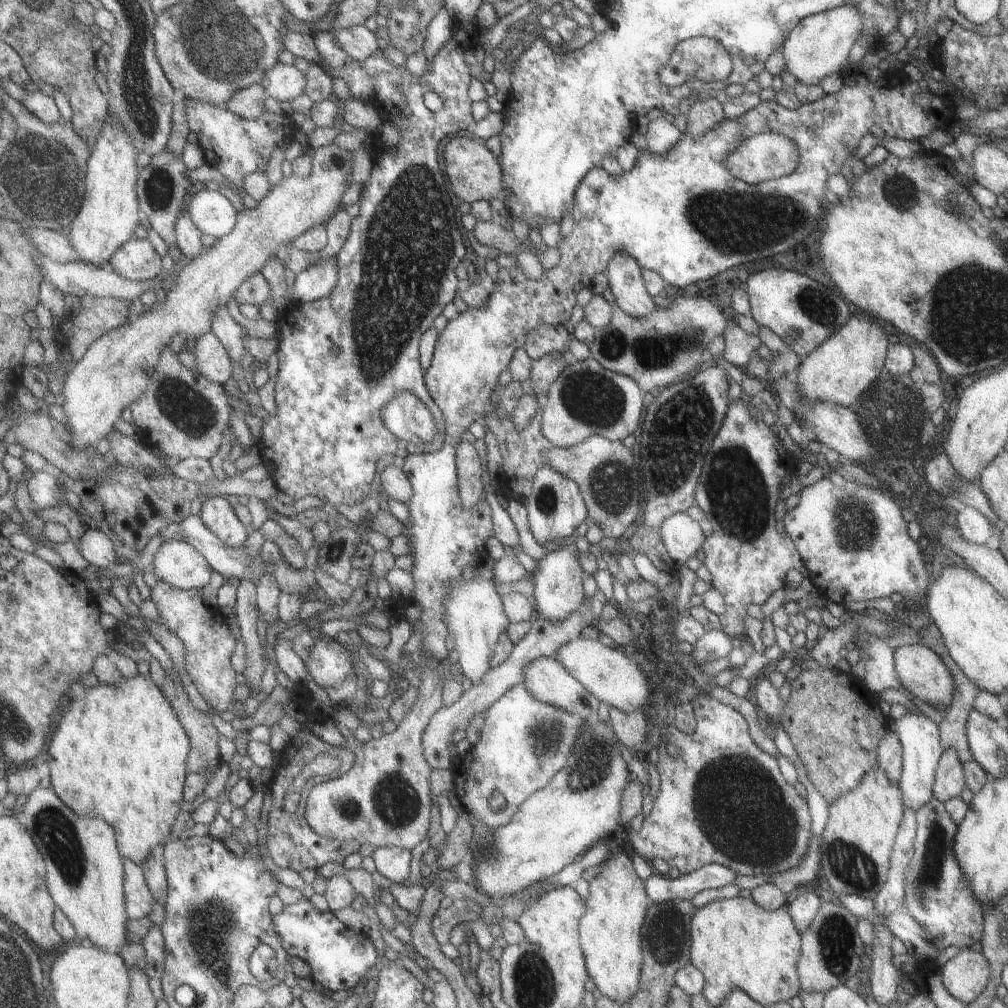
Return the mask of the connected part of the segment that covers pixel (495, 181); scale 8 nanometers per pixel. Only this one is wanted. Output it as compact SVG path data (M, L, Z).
M457 136L445 148L447 174L452 182L452 189L462 202L471 205L477 201L500 197L504 188L504 170L500 168L494 154L484 144L475 142L474 138Z

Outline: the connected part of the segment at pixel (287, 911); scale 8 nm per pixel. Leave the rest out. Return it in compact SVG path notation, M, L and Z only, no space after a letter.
M308 899L288 905L277 916L275 924L284 946L292 957L306 959L313 966L312 978L320 982L326 990L360 989L370 968L381 957L376 943L363 932L352 930L336 916L335 911L322 912L318 905Z

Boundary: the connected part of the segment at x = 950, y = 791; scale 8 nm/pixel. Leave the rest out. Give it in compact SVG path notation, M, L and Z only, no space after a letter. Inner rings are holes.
M955 748L943 749L933 782L933 797L945 803L960 797L965 787L965 764Z

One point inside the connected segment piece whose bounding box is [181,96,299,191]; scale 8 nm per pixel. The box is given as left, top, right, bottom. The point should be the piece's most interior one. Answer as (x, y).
(242, 145)

